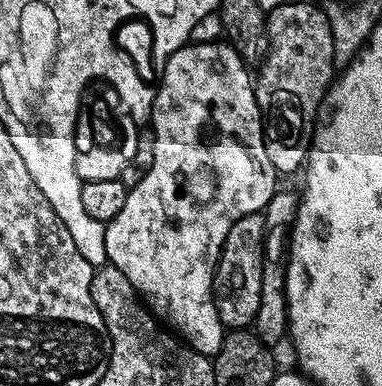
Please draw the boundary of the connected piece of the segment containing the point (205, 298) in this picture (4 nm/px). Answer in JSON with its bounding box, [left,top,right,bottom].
[104,40,278,356]

